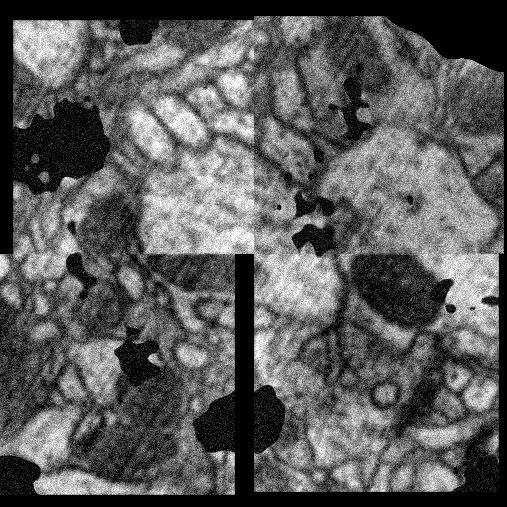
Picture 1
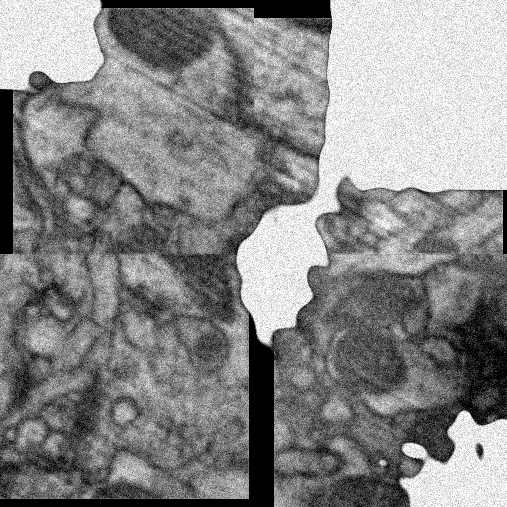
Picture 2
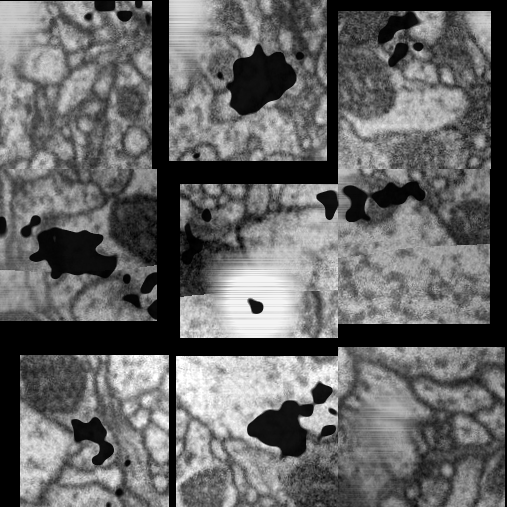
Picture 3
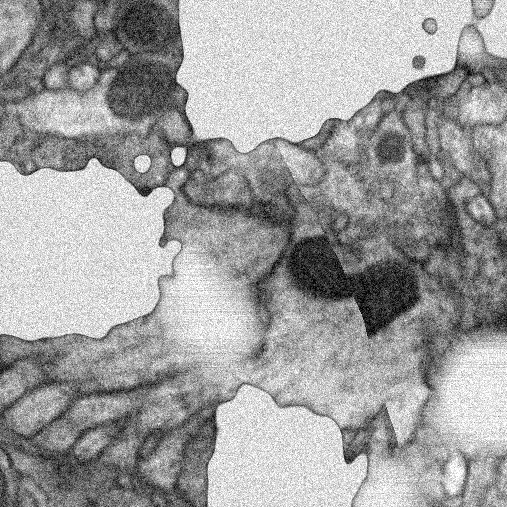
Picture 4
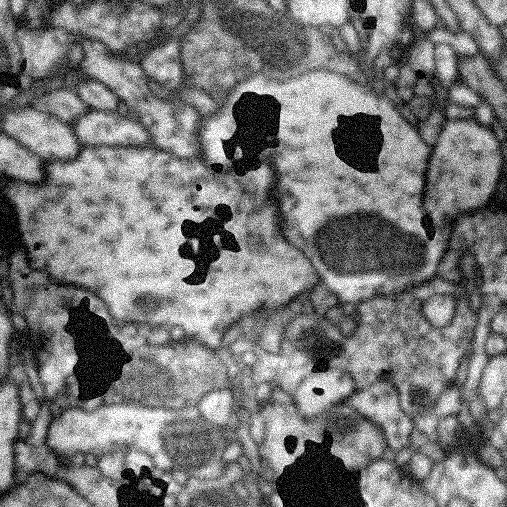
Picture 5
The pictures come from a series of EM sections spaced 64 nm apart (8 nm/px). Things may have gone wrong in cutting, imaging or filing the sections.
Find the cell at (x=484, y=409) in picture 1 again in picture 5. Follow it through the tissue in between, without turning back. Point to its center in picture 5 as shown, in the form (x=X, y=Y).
(x=503, y=322)

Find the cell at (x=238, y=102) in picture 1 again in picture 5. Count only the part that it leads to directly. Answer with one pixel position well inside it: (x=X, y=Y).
(x=98, y=95)

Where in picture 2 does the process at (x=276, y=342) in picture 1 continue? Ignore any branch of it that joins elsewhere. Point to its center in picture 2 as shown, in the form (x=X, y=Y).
(x=224, y=442)

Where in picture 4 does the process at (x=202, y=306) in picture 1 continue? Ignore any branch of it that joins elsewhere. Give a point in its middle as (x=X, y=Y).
(x=229, y=190)

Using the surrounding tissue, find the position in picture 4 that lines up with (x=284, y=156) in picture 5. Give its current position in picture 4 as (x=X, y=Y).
(x=266, y=363)

